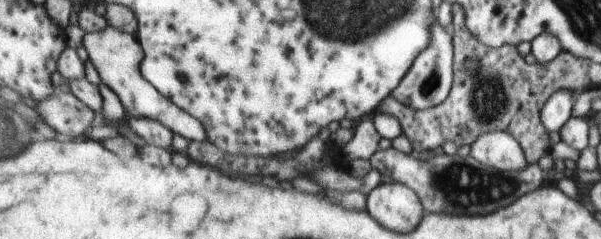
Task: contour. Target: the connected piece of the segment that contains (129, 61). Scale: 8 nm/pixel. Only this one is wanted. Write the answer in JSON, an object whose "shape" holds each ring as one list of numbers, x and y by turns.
{"shape":[[109,25,100,31,91,31,83,36,83,46,89,56,89,63,94,66,101,82,109,85,121,99,128,118,143,117,159,121,175,134,183,138,203,142,207,140,205,128,197,118,193,118,185,109,179,108,170,97,166,97,142,73,142,60,146,51,136,35,132,35]]}

